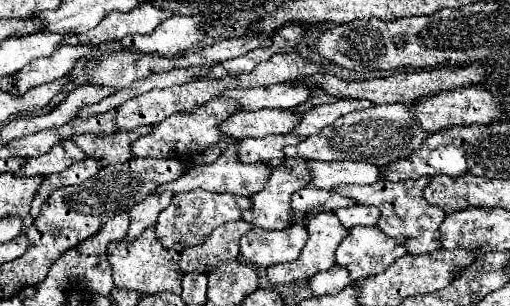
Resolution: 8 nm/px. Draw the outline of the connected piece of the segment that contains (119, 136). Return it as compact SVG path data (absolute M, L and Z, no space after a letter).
M137 127L133 131L115 131L111 135L97 135L97 133L87 133L87 135L75 135L73 141L85 151L87 157L97 159L103 167L113 165L113 163L123 163L133 159L131 155L131 143L139 137L151 131L151 127Z

